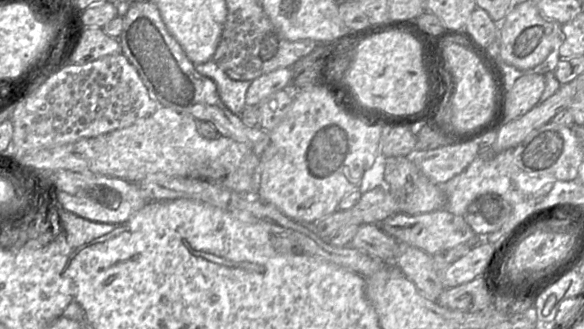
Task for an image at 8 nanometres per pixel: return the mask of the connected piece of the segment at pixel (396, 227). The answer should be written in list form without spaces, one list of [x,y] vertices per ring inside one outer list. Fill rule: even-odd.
[[[447,209],[418,215],[396,213],[381,223],[375,224],[398,242],[409,244],[432,256],[439,251],[450,249],[462,243],[477,244],[480,241],[480,238],[473,232],[463,216],[452,214]]]

